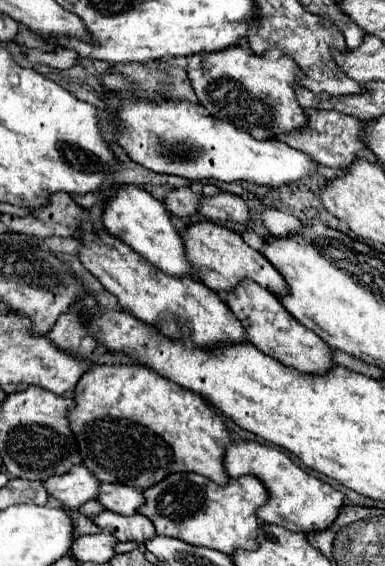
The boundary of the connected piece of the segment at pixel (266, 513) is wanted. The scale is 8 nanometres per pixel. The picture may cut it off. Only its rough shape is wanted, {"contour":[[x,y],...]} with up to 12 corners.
{"contour":[[230,445],[230,477],[254,475],[270,501],[258,517],[304,535],[336,521],[344,493],[284,451]]}

